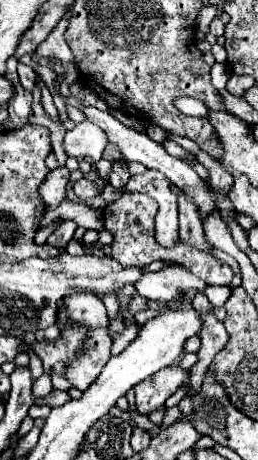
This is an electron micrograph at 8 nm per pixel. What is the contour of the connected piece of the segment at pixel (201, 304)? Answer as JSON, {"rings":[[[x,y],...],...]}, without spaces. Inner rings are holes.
{"rings":[[[200,292],[194,300],[192,306],[202,314],[202,330],[200,330],[200,340],[202,346],[198,350],[198,362],[192,366],[192,378],[187,389],[187,394],[197,394],[202,383],[202,374],[208,370],[212,364],[214,356],[228,344],[228,332],[220,320],[214,316],[214,308],[210,306],[208,298]]]}

